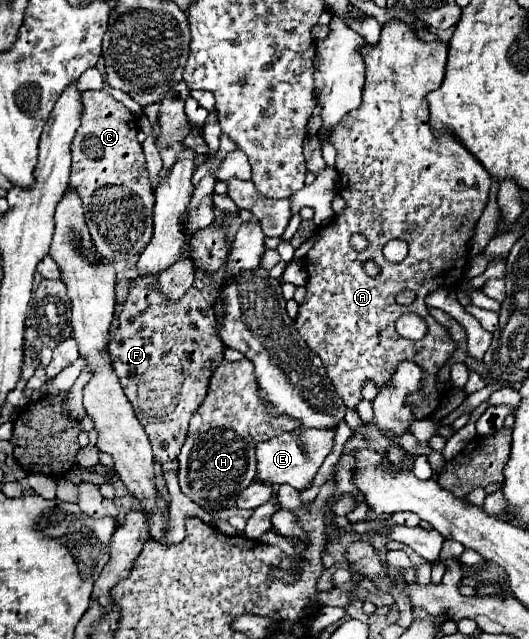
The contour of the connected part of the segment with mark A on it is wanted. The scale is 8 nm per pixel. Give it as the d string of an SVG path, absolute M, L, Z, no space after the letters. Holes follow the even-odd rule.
M389 19L381 27L379 43L367 43L361 49L361 57L365 63L363 103L355 111L345 115L345 119L331 135L331 145L337 149L335 167L339 173L339 195L345 199L347 207L335 217L333 225L323 227L321 237L305 257L305 269L309 275L305 287L307 299L299 307L295 327L305 343L321 357L335 391L351 409L355 409L355 405L363 399L361 383L365 379L373 381L379 387L391 377L395 365L401 359L415 361L425 371L425 381L421 393L411 395L409 403L417 405L417 419L425 419L441 403L441 395L435 387L435 375L457 347L445 327L433 321L433 317L427 313L425 297L437 287L453 289L463 279L467 263L467 243L487 203L491 175L475 159L475 155L471 155L471 151L463 143L459 143L457 137L453 137L451 133L437 135L429 125L429 107L425 95L431 89L437 89L445 79L447 43L423 41L407 21ZM353 233L363 233L369 239L369 247L365 251L359 253L351 249L349 237ZM391 239L403 239L409 245L409 255L401 263L391 263L383 257L383 247ZM367 259L373 259L379 265L381 273L377 277L369 277L363 271L363 263ZM405 289L417 295L411 305L399 305L395 301L397 293ZM403 313L417 313L419 317L423 317L429 327L423 339L411 341L395 331L395 321Z

